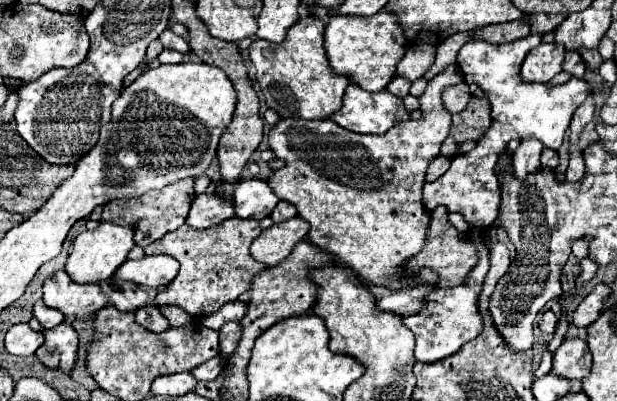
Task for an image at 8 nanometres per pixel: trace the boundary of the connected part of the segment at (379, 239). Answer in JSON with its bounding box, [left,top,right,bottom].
[267,64,463,290]

